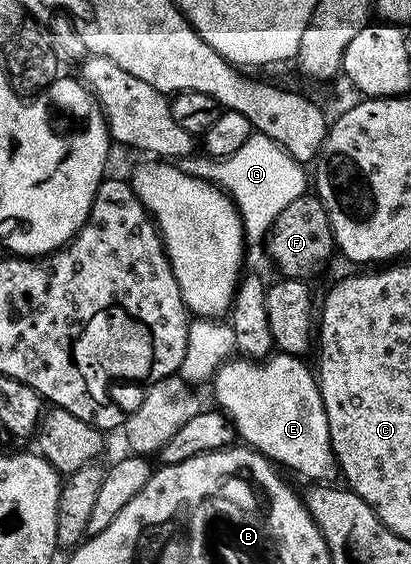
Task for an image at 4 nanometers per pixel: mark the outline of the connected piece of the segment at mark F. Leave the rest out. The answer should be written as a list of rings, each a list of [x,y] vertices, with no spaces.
[[[314,193],[301,195],[296,197],[296,201],[291,201],[284,209],[284,213],[280,213],[280,217],[274,219],[274,224],[268,228],[268,235],[274,267],[283,279],[313,280],[313,275],[336,255],[328,213]]]

